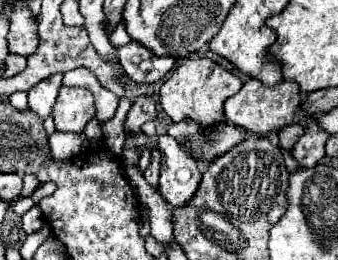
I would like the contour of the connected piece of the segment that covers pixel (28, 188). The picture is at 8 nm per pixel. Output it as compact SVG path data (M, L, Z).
M22 174L22 182L24 182L24 186L22 186L20 198L24 198L24 196L32 196L32 192L40 186L36 174Z

